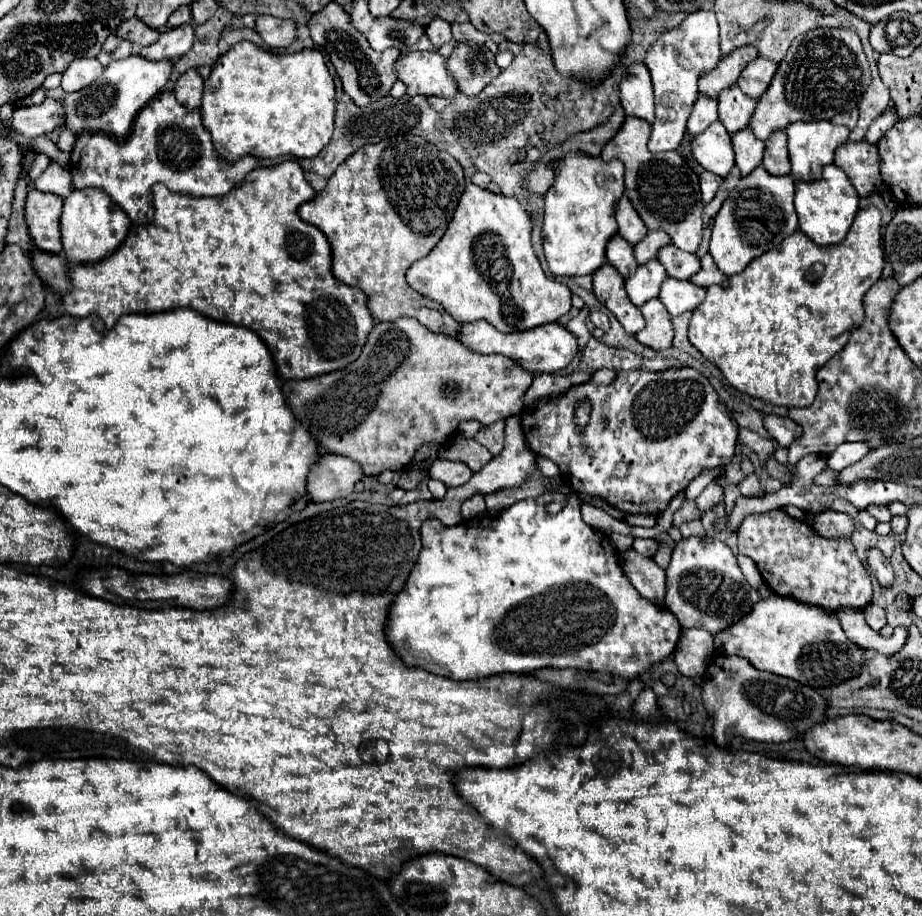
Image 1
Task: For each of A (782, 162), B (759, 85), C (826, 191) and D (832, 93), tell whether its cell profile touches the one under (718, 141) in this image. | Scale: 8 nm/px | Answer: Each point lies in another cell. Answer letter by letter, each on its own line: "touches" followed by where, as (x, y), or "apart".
A: apart
B: apart
C: apart
D: apart

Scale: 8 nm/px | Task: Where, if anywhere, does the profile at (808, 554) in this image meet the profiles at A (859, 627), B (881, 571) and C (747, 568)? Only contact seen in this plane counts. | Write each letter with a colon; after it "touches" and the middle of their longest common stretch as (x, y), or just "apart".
A: touches (850, 608)
B: touches (869, 572)
C: touches (757, 568)

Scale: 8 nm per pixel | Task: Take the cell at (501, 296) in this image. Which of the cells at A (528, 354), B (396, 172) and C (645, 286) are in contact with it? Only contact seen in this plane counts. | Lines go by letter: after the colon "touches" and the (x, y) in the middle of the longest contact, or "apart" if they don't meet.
A: touches (508, 331)
B: touches (427, 255)
C: apart

